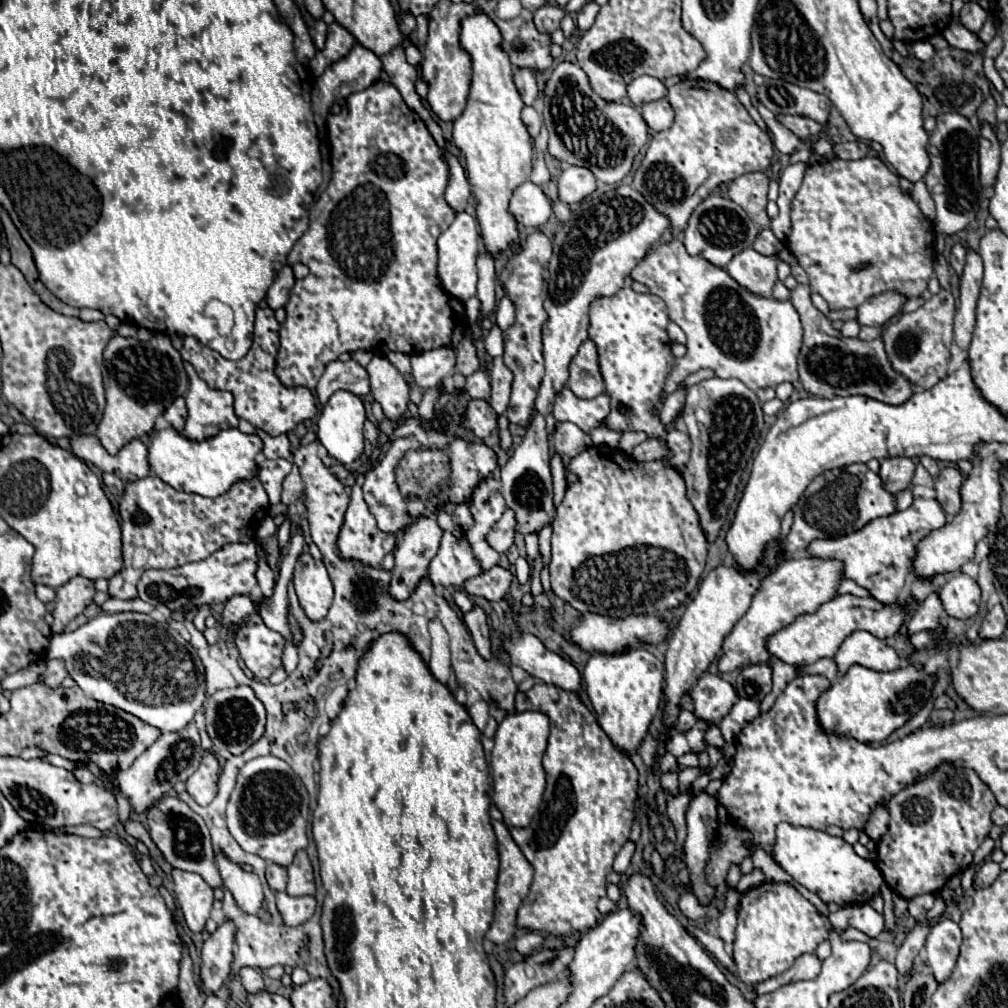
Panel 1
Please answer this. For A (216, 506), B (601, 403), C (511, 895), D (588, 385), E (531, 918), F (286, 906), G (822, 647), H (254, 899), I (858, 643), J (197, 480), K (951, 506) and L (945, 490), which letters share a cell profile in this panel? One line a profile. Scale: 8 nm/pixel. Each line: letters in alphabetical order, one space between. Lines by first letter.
A
B
C
D
E
F
G
H
I
J
K L

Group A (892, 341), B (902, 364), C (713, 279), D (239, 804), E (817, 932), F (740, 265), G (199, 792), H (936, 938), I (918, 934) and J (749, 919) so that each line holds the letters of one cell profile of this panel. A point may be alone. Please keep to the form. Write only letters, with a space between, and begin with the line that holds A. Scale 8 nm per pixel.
A B
C
D
E J
F
G
H
I

